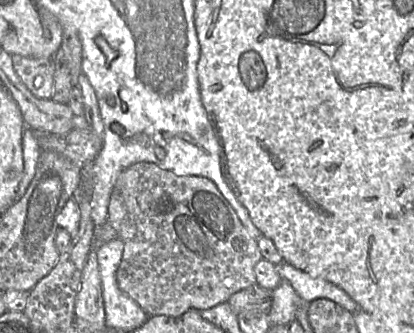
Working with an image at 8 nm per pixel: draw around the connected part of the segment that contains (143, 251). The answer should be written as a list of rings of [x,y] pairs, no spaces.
[[[138,162],[119,174],[114,190],[122,196],[127,209],[127,217],[119,232],[119,238],[124,243],[124,253],[116,274],[117,284],[121,291],[133,299],[149,316],[179,317],[189,310],[207,310],[226,303],[233,294],[256,283],[254,267],[262,259],[257,240],[249,235],[232,206],[209,178],[178,176],[169,170],[160,168],[156,164]]]

